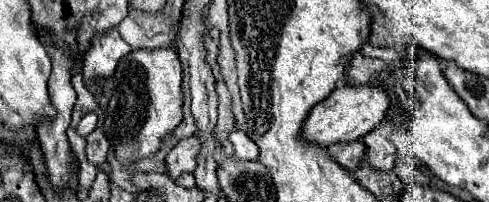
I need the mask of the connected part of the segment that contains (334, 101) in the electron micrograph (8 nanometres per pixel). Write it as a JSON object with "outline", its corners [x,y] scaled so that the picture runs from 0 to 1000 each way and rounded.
{"outline":[[[695,416],[667,495],[646,515],[634,554],[634,574],[622,604],[618,673],[630,703],[646,703],[667,723],[679,723],[687,703],[720,703],[740,673],[748,673],[757,644],[765,644],[781,584],[789,574],[789,545],[798,525],[798,485],[785,436],[761,426],[761,416]]]}

